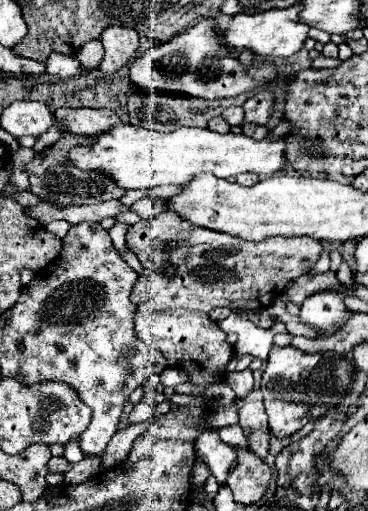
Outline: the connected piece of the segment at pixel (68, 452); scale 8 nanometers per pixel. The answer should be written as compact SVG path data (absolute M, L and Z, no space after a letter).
M72 440L68 444L68 448L64 450L64 458L70 462L70 464L76 464L82 460L82 450L78 448L78 440Z

